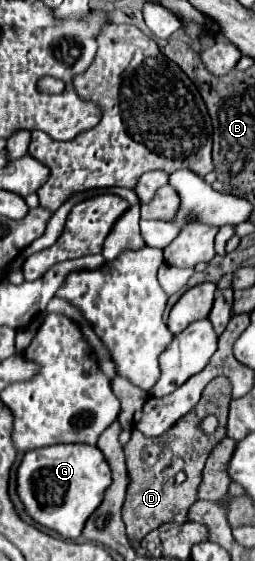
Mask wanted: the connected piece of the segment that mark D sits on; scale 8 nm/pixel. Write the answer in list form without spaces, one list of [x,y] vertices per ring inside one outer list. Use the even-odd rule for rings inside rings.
[[[220,376],[220,378],[214,378],[212,384],[208,384],[202,400],[194,406],[194,410],[182,416],[168,430],[172,432],[172,440],[146,438],[138,434],[138,430],[132,432],[128,444],[124,444],[130,484],[126,488],[126,500],[122,504],[122,520],[126,524],[126,534],[130,540],[142,542],[148,532],[156,530],[164,522],[186,522],[186,512],[196,502],[196,488],[200,482],[202,466],[210,450],[226,436],[228,404],[230,404],[230,382],[228,378]],[[210,390],[214,390],[214,398]],[[206,414],[214,414],[218,418],[218,428],[212,434],[202,434],[198,430],[198,424]],[[178,470],[186,472],[186,480],[182,484],[174,482],[174,474]]]

